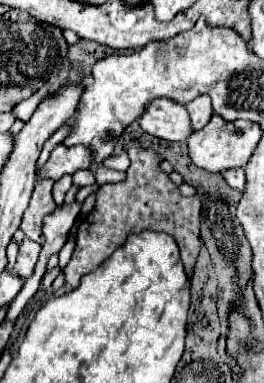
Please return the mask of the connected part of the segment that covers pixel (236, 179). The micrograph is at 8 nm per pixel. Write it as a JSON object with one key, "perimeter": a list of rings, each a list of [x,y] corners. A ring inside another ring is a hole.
{"perimeter":[[[227,169],[227,171],[223,171],[223,177],[233,189],[239,189],[239,191],[245,189],[245,171],[243,169]]]}

